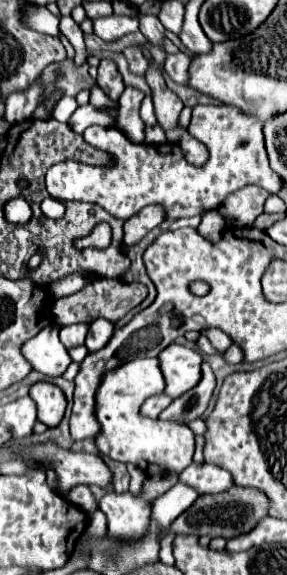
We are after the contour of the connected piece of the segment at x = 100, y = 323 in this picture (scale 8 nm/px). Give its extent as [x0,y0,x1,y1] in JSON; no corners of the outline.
[86,319,114,351]

